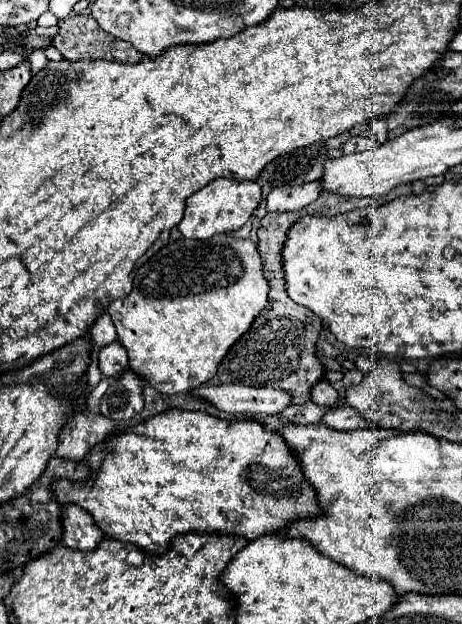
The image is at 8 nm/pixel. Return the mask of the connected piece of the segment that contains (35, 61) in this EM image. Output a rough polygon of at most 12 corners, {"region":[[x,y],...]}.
{"region":[[42,49],[30,55],[28,63],[32,73],[38,71],[48,63]]}

